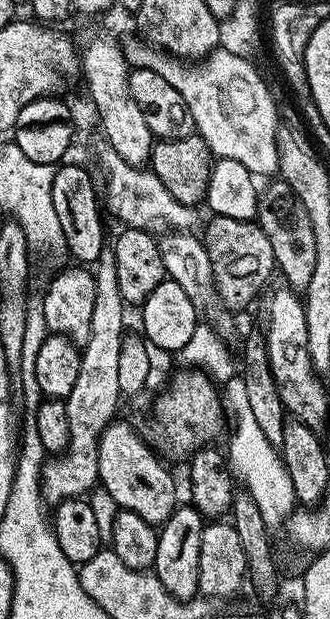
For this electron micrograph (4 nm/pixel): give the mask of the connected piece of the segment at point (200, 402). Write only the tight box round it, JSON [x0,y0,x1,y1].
[154,368,223,459]

